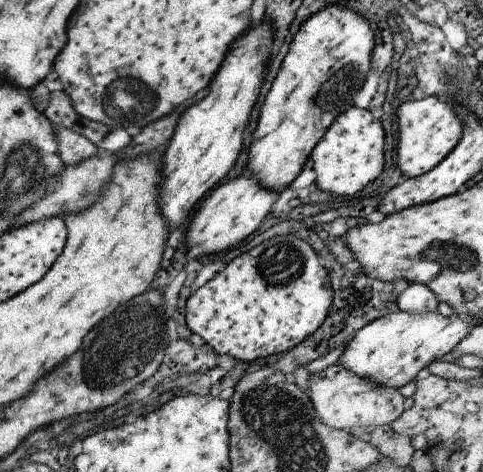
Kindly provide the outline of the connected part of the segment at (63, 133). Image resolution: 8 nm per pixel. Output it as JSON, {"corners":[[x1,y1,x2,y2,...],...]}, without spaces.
{"corners":[[55,126,55,134,59,140,59,160,65,168,79,166,85,160,91,160,97,156,97,148,89,140,77,136,75,132]]}

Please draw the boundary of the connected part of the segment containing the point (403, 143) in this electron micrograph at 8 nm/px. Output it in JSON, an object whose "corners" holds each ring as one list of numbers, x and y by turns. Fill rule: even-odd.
{"corners":[[437,98,403,102,395,110,393,122,399,124,399,132,393,136,393,144,397,148,395,158,403,180,419,178,439,166,439,162,443,162,443,158,447,158,447,154,451,154,451,150,459,144,463,134,463,120,459,120,459,114]]}

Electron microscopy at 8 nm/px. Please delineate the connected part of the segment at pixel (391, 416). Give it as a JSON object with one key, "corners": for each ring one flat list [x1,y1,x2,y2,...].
{"corners":[[333,364,325,368,319,374,311,374,309,378,309,390,311,404,315,406,315,416,333,430,345,430,361,428,361,426,391,426,397,418,403,416,403,394,395,388,377,386,369,380,361,380,359,376,347,372,347,368]]}

